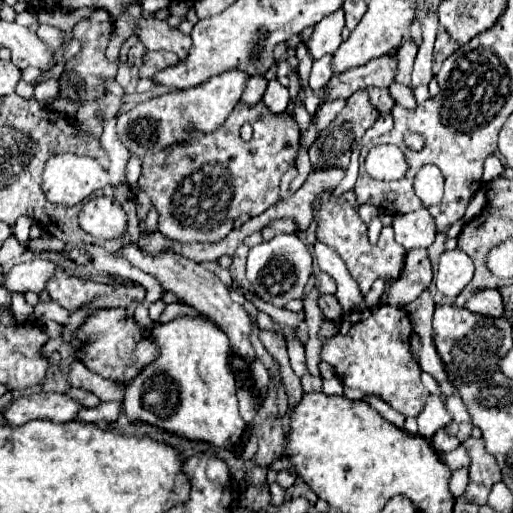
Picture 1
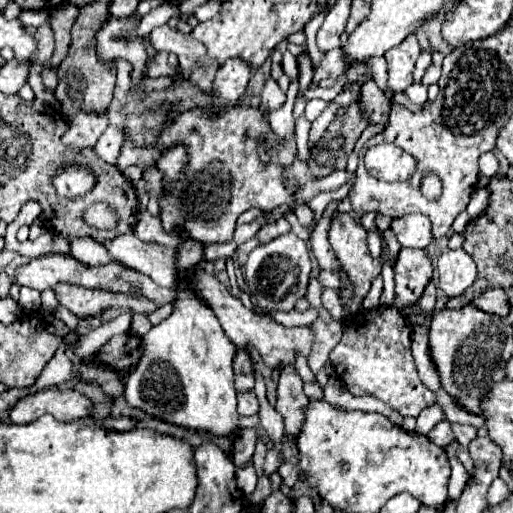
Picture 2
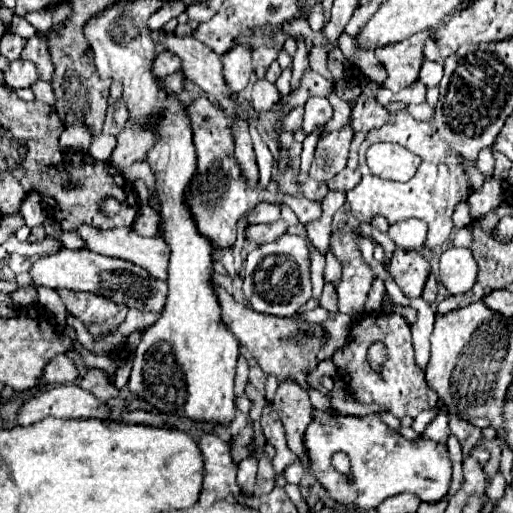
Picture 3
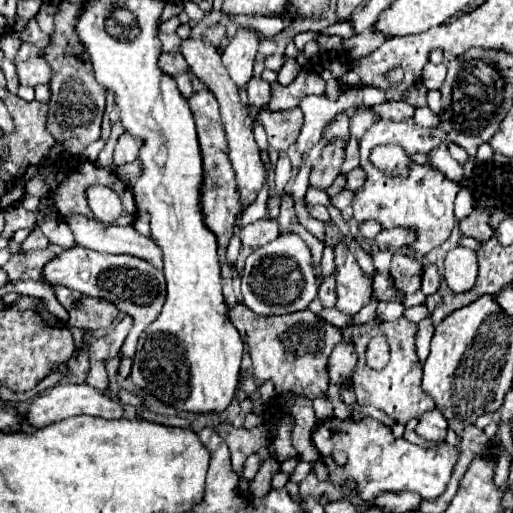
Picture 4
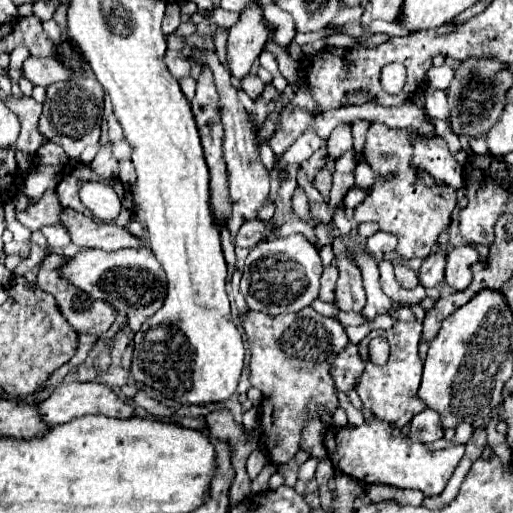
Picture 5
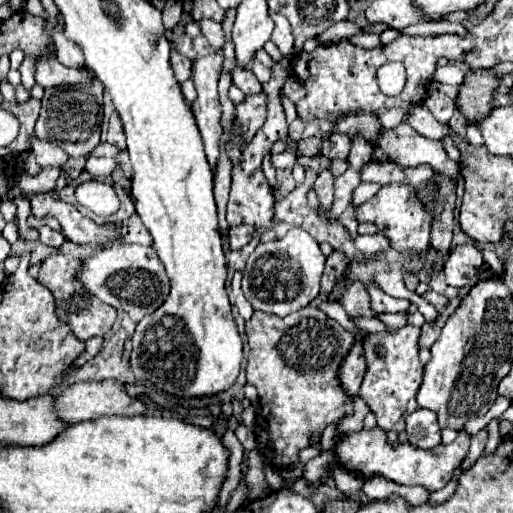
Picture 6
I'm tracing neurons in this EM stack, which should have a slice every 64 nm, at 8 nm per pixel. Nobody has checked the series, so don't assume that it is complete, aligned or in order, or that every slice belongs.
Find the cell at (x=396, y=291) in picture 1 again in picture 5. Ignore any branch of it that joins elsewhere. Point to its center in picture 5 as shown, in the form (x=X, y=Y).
(x=407, y=279)

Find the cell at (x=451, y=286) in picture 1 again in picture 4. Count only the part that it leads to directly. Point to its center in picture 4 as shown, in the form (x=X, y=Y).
(x=460, y=272)

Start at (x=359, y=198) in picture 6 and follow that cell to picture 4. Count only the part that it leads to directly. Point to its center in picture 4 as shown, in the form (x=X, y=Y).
(x=344, y=200)

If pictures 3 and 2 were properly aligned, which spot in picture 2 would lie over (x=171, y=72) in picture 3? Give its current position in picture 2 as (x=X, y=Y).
(x=171, y=72)

